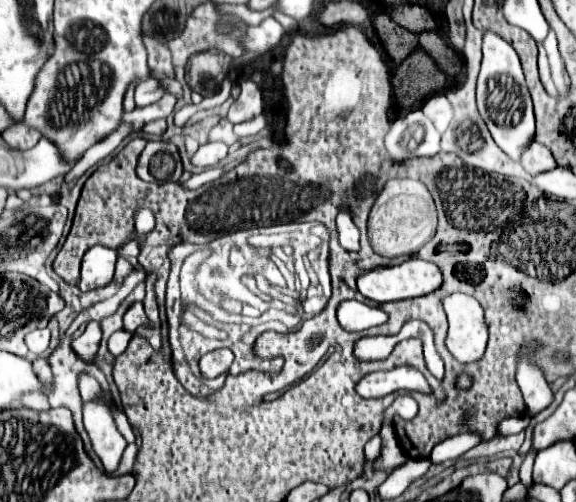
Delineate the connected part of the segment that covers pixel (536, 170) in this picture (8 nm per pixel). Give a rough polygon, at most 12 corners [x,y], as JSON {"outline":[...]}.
{"outline":[[537,141],[523,153],[521,163],[529,175],[557,167],[551,151]]}

